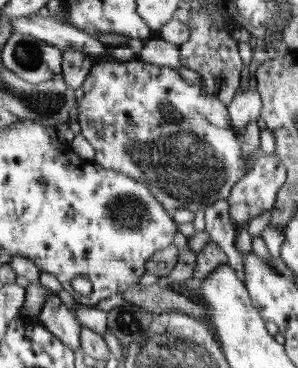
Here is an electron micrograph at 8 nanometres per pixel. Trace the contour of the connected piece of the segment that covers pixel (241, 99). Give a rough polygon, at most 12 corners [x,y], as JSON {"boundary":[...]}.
{"boundary":[[251,86],[237,90],[228,107],[237,134],[261,122],[261,95]]}

